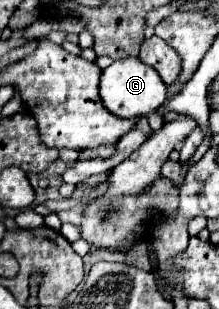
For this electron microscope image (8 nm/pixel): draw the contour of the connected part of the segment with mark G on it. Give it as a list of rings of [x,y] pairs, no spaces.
[[[126,58],[126,60],[114,60],[112,66],[102,70],[100,76],[100,98],[104,108],[118,116],[118,118],[136,118],[136,116],[148,116],[150,112],[158,110],[166,100],[166,84],[160,80],[158,72],[146,64],[142,64],[138,58]]]

